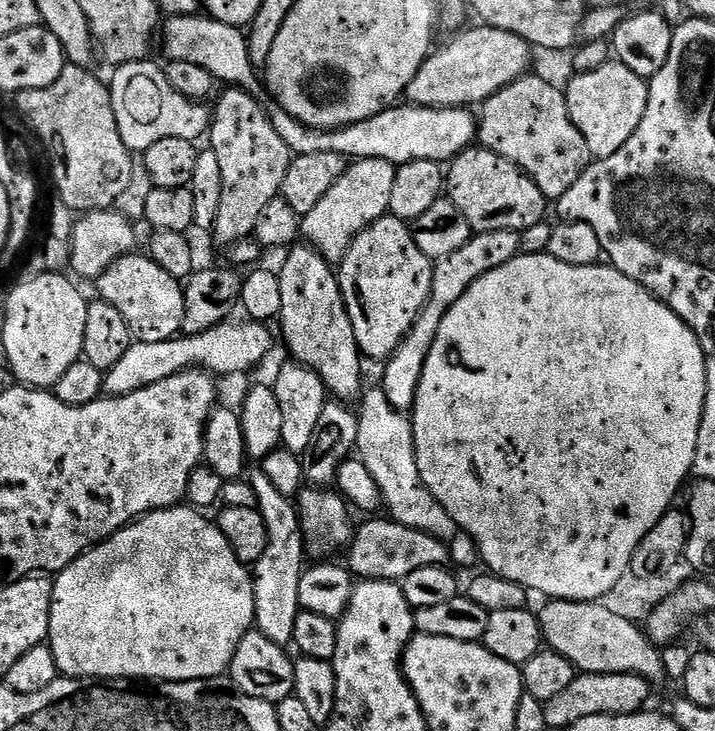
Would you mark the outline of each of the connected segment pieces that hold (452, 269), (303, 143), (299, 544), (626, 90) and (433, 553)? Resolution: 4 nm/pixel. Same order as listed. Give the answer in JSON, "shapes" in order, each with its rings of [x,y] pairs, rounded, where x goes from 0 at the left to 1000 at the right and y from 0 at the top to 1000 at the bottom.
{"shapes":[[[[691,315],[690,317],[669,317],[660,321],[657,331],[646,337],[629,353],[608,357],[604,368],[604,395],[596,419],[585,430],[579,446],[568,457],[568,462],[557,473],[550,487],[544,487],[537,503],[537,538],[545,544],[545,553],[558,564],[569,565],[582,553],[585,523],[590,517],[590,506],[596,501],[596,490],[601,484],[601,473],[607,473],[607,462],[613,462],[613,446],[618,446],[618,435],[674,380],[674,375],[685,375],[685,369],[697,369],[697,364],[708,364],[720,350],[729,349],[727,319],[713,315]]],[[[288,19],[243,22],[236,23],[228,34],[227,60],[228,55],[236,83],[264,85],[294,96],[301,111],[336,120],[361,140],[372,150],[378,172],[383,172],[385,182],[394,189],[394,194],[400,194],[410,215],[422,211],[478,211],[494,220],[538,219],[555,227],[586,219],[631,222],[645,208],[662,201],[669,186],[667,160],[662,155],[659,159],[653,146],[592,148],[569,140],[534,150],[534,156],[523,156],[523,161],[512,161],[464,181],[452,181],[406,161],[400,150],[389,148],[373,116],[358,101],[361,96],[350,79],[345,48],[337,40],[317,36]]],[[[358,643],[350,651],[355,676],[361,676],[361,695],[366,710],[372,713],[372,752],[366,763],[351,778],[355,802],[357,863],[372,867],[378,878],[408,881],[411,851],[421,837],[420,802],[425,798],[428,770],[428,743],[424,720],[420,715],[420,696],[404,680],[397,679],[387,666],[372,654],[368,643]]],[[[852,85],[848,90],[836,90],[836,96],[813,98],[799,107],[801,109],[796,112],[794,120],[792,119],[797,161],[803,167],[803,172],[808,172],[814,189],[820,189],[824,215],[836,219],[853,216],[853,211],[870,205],[870,200],[876,200],[876,194],[881,194],[881,183],[887,183],[887,178],[892,178],[892,167],[898,167],[898,156],[903,156],[906,109],[887,101],[887,96],[881,96],[866,85]]],[[[515,709],[509,718],[497,724],[491,743],[484,750],[487,758],[485,776],[494,789],[503,793],[551,793],[564,796],[579,780],[590,780],[596,774],[628,776],[632,765],[622,740],[607,736],[601,731],[590,731],[590,725],[579,725],[573,720],[562,720],[547,709]]]]}

